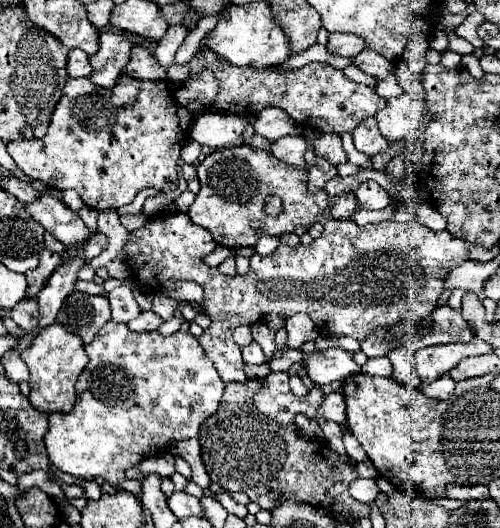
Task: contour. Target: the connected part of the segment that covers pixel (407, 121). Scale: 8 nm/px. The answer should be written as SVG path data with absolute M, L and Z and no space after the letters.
M401 94L387 100L387 108L377 112L379 130L387 140L397 140L413 132L425 114L425 106L417 94Z

